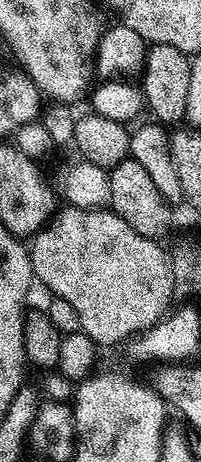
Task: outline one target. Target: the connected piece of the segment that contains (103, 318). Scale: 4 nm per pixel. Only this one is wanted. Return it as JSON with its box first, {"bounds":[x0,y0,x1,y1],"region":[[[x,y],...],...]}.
{"bounds":[29,205,177,347],"region":[[[70,205],[64,206],[64,208],[64,211],[63,208],[56,210],[55,214],[47,220],[47,224],[40,231],[36,231],[30,240],[29,250],[31,253],[32,276],[38,282],[40,279],[52,291],[50,294],[54,298],[64,299],[69,301],[69,305],[73,305],[73,309],[77,312],[77,317],[81,320],[80,332],[87,334],[94,344],[102,345],[104,343],[105,346],[111,347],[114,343],[121,343],[127,338],[130,340],[132,337],[142,335],[144,331],[148,331],[150,327],[155,326],[160,319],[168,314],[169,308],[172,306],[172,304],[170,305],[171,298],[177,294],[172,256],[170,254],[167,256],[159,248],[160,244],[156,240],[149,237],[141,237],[141,233],[137,233],[137,229],[132,229],[131,226],[125,225],[125,221],[121,221],[121,217],[117,217],[115,212],[110,209],[81,209],[80,207]]]}

